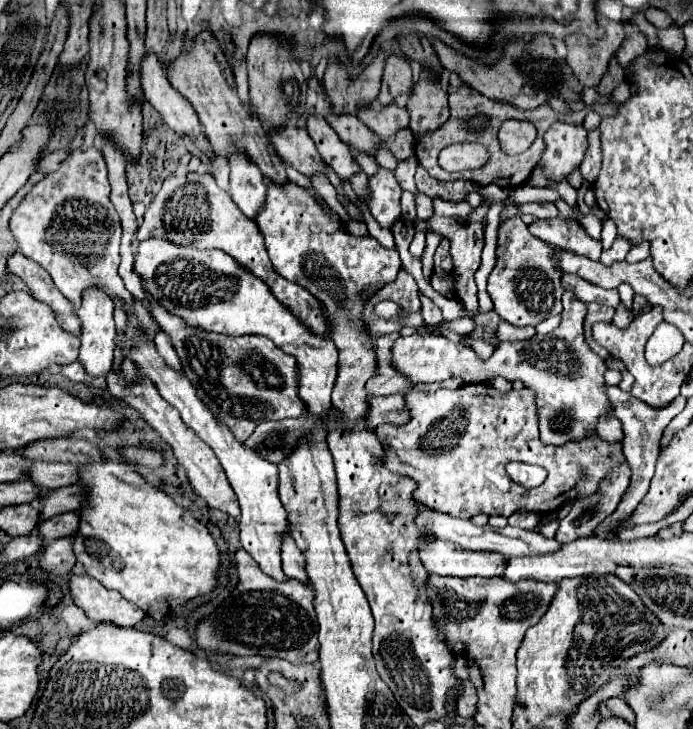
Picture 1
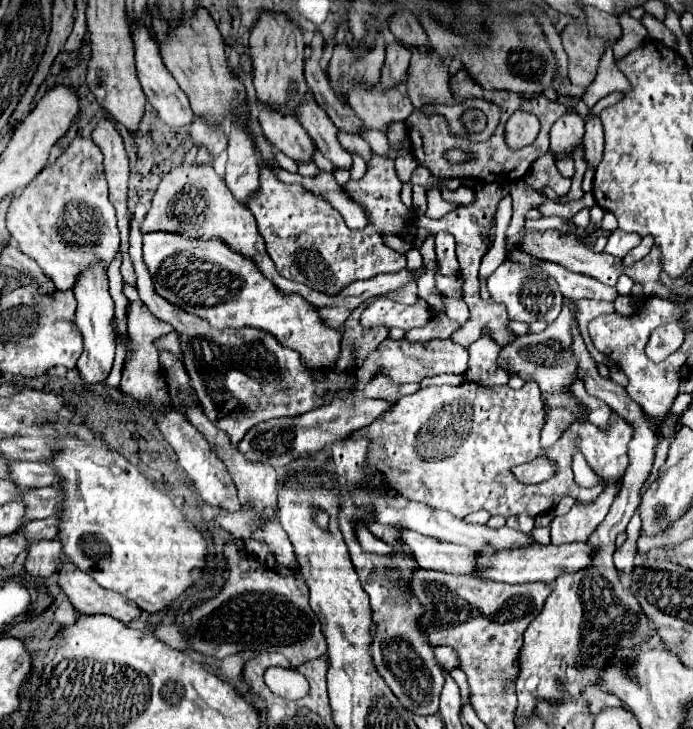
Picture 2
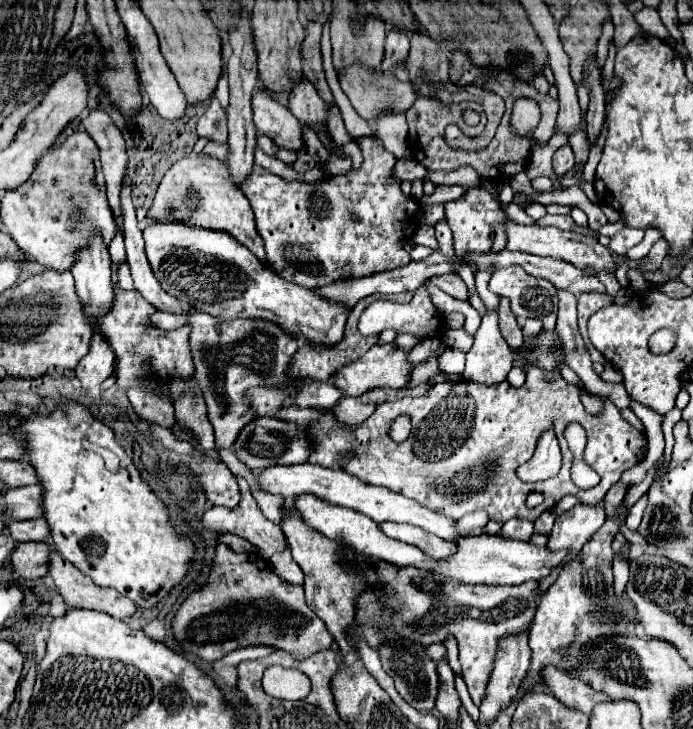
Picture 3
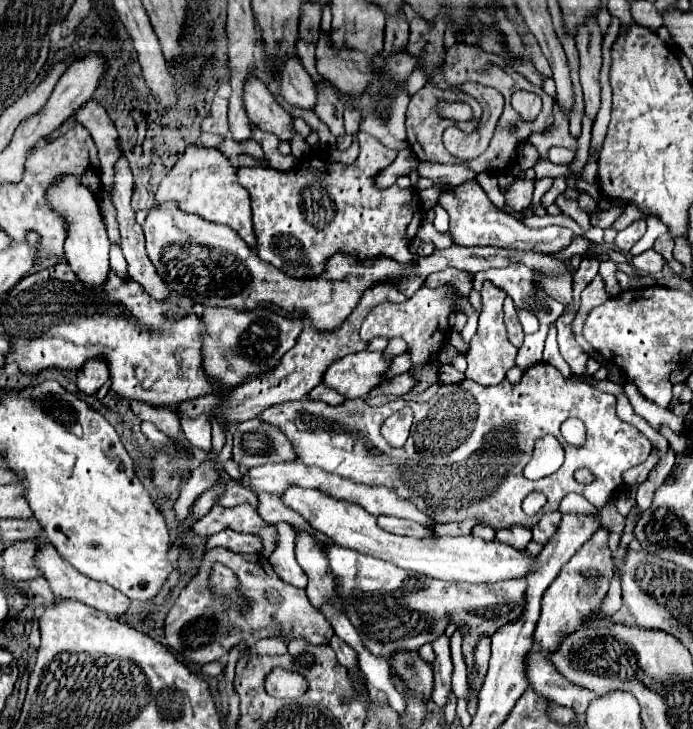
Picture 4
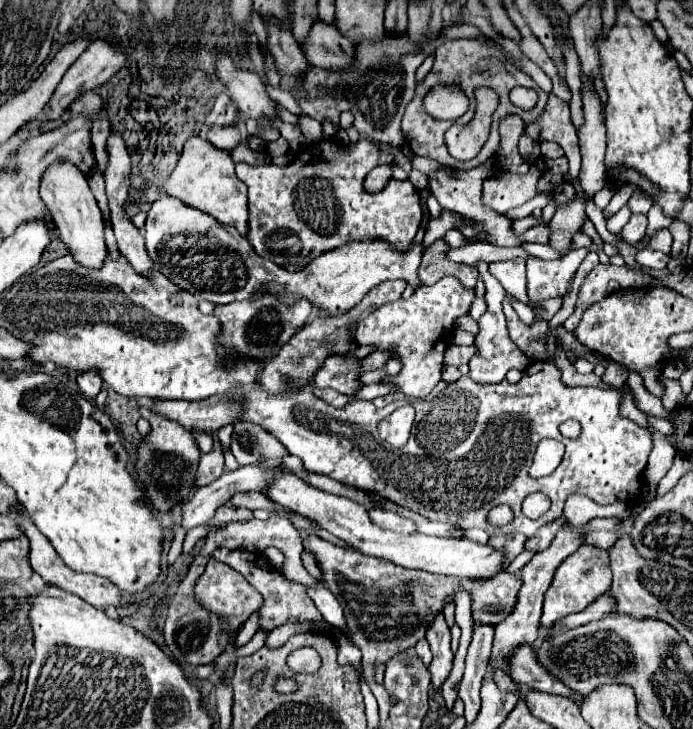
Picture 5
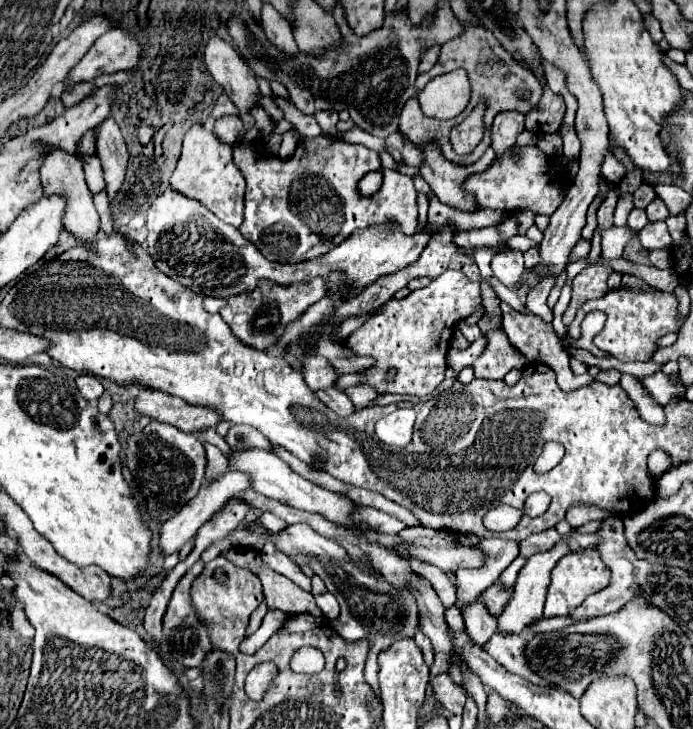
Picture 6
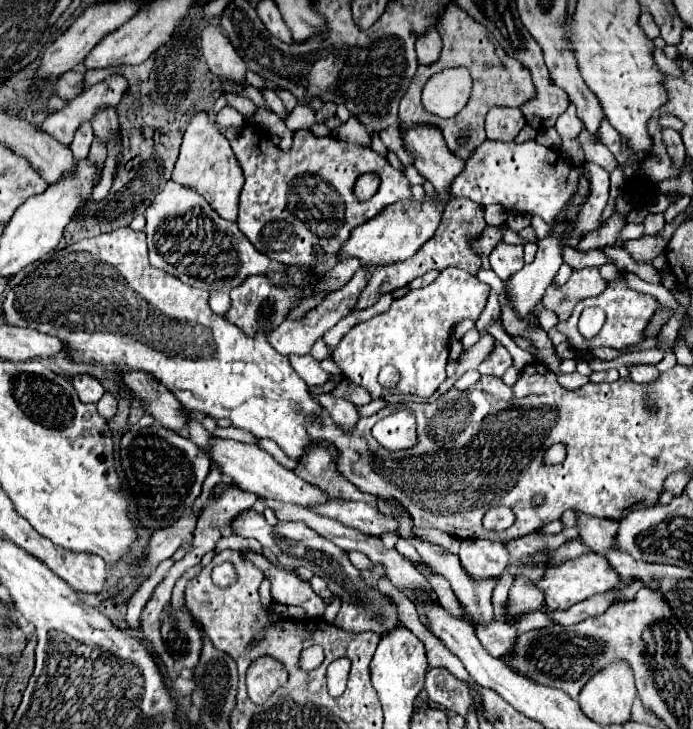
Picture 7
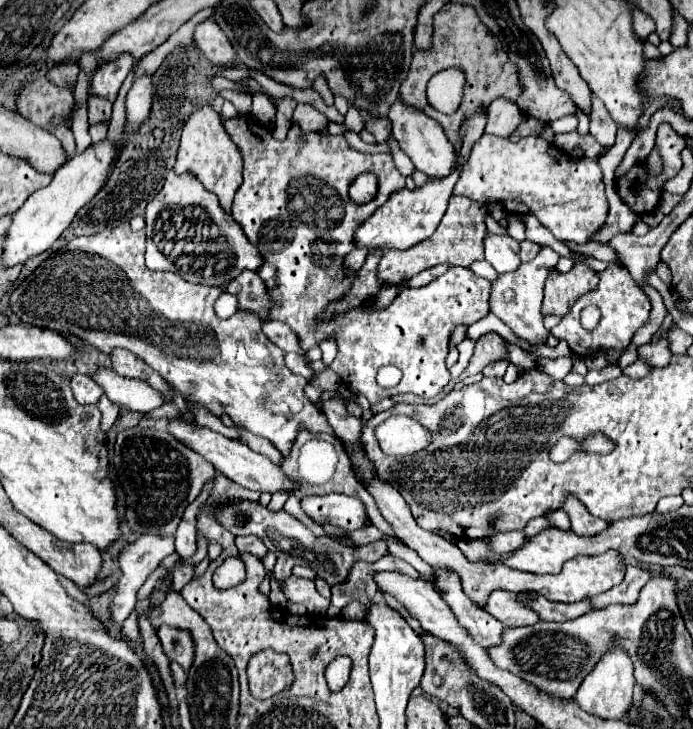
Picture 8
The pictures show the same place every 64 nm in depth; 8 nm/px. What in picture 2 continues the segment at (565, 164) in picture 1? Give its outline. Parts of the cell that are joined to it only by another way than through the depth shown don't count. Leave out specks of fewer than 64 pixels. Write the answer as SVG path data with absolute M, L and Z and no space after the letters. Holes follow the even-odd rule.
M566 108L566 114L560 116L552 130L550 130L550 150L556 156L564 156L572 152L572 146L576 146L584 136L584 118L572 108Z

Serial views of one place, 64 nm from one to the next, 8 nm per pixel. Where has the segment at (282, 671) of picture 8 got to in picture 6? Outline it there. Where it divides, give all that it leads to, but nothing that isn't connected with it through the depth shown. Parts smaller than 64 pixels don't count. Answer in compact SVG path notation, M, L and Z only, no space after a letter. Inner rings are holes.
M262 662L258 666L254 666L246 678L246 694L260 702L268 690L268 686L272 684L272 680L276 678L276 664L272 662Z

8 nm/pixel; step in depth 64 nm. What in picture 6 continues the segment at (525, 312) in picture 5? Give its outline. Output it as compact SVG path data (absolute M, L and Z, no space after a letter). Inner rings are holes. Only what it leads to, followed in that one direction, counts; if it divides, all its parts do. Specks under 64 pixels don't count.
M486 278L484 282L488 282L490 286L492 286L492 290L498 294L498 298L502 300L502 302L506 302L506 304L510 304L512 308L516 308L516 310L520 310L520 312L526 312L526 308L524 308L524 302L518 298L518 294L512 290L512 288L508 288L508 286L504 286L498 278Z

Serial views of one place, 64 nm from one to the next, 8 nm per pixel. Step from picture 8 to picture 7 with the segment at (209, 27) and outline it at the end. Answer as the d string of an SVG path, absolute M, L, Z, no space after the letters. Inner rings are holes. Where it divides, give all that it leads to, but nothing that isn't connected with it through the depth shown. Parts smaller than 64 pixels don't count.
M206 26L202 30L202 54L210 66L210 70L220 76L220 78L228 78L234 82L244 82L244 60L236 54L234 46L230 44L230 40L222 34L220 28L216 26Z

